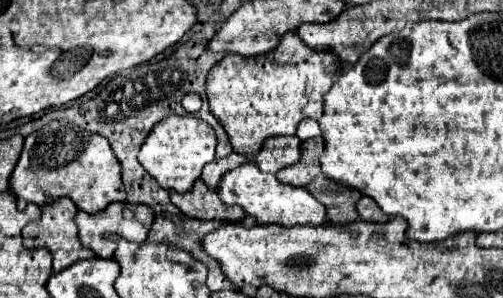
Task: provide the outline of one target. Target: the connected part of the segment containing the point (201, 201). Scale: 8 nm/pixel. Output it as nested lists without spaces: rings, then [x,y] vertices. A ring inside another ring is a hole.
[[[197,179],[193,189],[187,191],[185,195],[179,195],[177,191],[169,191],[169,197],[171,197],[171,203],[179,207],[183,215],[187,217],[223,219],[223,221],[243,221],[245,219],[245,211],[241,211],[241,207],[237,205],[229,207],[221,203],[217,191],[209,191],[201,179]]]

